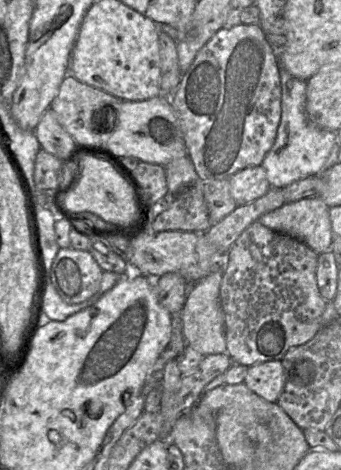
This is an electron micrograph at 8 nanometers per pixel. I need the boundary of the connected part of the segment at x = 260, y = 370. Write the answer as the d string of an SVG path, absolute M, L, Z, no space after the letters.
M268 361L249 367L243 384L262 399L277 403L285 385L282 362Z

